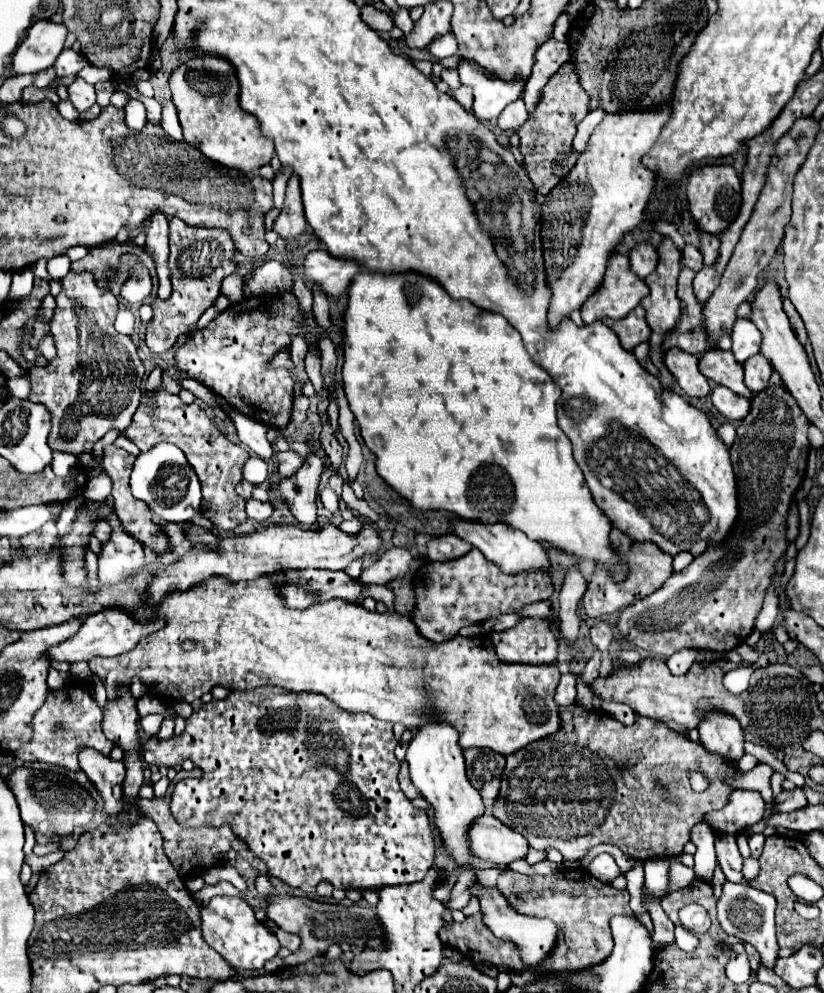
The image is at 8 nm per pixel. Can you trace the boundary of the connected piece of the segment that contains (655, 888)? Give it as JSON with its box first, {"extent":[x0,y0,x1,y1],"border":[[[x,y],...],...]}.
{"extent":[645,859,669,897],"border":[[[667,859],[645,861],[645,887],[657,897],[667,895],[667,885],[669,885],[667,871],[669,871]]]}

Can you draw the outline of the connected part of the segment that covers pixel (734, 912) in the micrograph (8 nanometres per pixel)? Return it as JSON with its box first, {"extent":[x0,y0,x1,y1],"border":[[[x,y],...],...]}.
{"extent":[717,881,779,969],"border":[[[727,881],[727,885],[723,885],[722,895],[717,901],[717,921],[721,925],[721,929],[731,935],[731,937],[739,937],[739,941],[743,943],[751,943],[759,955],[761,955],[761,963],[767,969],[773,969],[777,959],[779,959],[779,945],[777,945],[777,937],[775,937],[775,897],[769,895],[769,903],[761,903],[761,893],[759,889],[753,889],[751,885],[735,885]]]}

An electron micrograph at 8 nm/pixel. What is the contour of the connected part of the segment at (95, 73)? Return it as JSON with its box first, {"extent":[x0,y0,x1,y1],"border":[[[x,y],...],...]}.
{"extent":[79,65,113,83],"border":[[[87,65],[79,77],[83,77],[87,83],[97,83],[97,81],[111,81],[113,79],[113,71],[103,71],[99,67],[93,67],[93,65]]]}

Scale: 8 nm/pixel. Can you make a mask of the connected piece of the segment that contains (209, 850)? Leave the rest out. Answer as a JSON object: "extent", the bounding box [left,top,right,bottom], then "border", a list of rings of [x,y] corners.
{"extent":[129,767,235,877],"border":[[[195,767],[191,771],[180,770],[175,778],[170,782],[165,797],[153,797],[153,799],[137,799],[135,805],[129,809],[129,815],[137,817],[137,815],[145,815],[149,819],[155,821],[155,825],[159,827],[159,833],[165,839],[165,855],[169,857],[169,861],[173,863],[173,867],[179,871],[179,877],[189,877],[189,875],[201,875],[217,865],[223,863],[223,855],[231,849],[231,843],[235,839],[235,833],[231,831],[229,825],[223,825],[221,829],[211,829],[211,827],[197,827],[197,829],[187,829],[181,827],[177,821],[173,821],[172,814],[169,809],[169,803],[173,789],[177,782],[186,778],[200,778],[202,771]]]}

